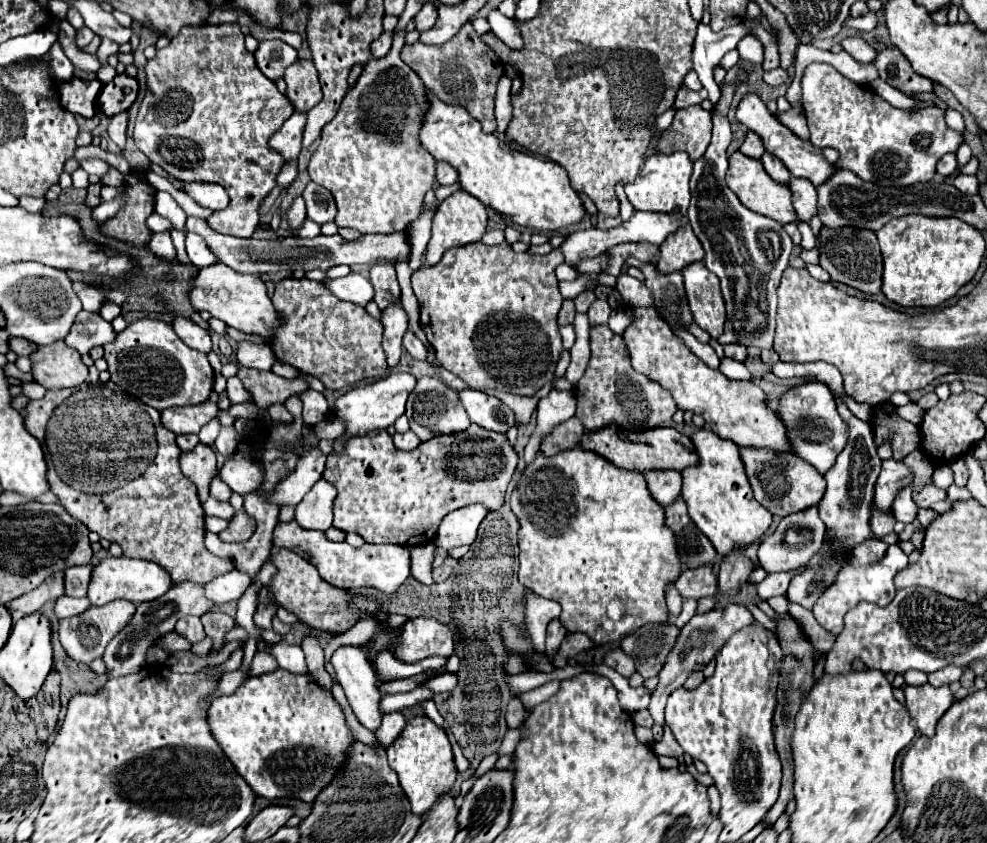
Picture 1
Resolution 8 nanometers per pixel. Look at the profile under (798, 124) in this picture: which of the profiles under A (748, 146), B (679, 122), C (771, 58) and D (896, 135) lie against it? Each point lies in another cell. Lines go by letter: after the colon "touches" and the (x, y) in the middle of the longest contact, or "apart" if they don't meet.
A: apart
B: apart
C: apart
D: touches (806, 123)

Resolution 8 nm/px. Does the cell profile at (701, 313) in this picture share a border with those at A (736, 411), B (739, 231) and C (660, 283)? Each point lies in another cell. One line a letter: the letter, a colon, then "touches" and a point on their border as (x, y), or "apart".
A: apart
B: touches (721, 295)
C: touches (686, 297)

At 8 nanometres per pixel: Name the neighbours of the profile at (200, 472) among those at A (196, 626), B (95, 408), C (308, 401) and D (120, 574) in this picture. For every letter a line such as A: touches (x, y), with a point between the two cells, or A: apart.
A: apart
B: touches (189, 479)
C: apart
D: apart

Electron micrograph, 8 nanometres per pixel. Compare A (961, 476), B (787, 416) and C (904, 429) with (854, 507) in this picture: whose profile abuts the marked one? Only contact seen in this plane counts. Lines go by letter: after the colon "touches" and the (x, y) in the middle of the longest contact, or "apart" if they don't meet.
A: apart
B: touches (847, 434)
C: touches (872, 435)

